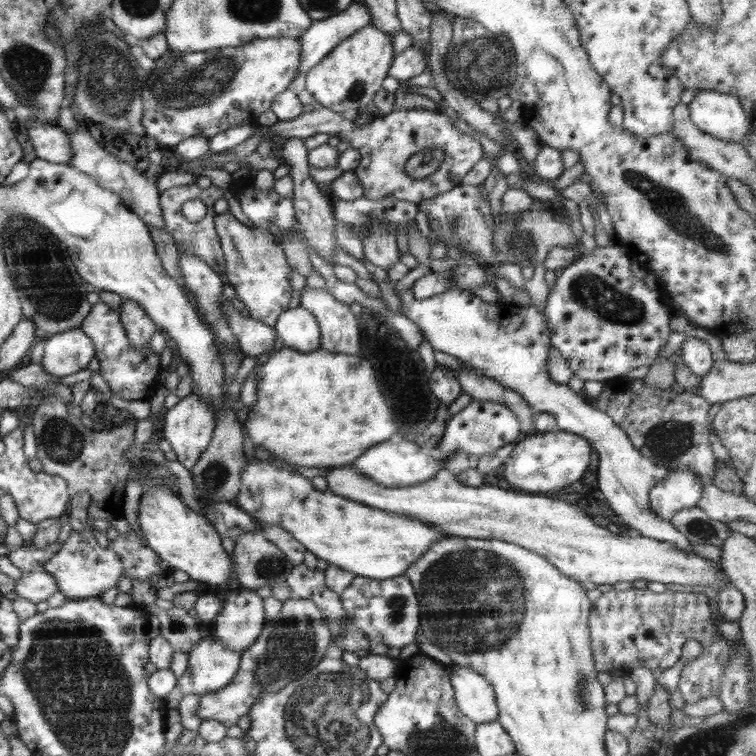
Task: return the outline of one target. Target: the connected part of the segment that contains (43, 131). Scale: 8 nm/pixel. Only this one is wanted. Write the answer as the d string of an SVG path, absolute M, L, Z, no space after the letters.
M27 119L28 137L34 145L37 158L55 164L69 164L73 158L68 135L57 125Z

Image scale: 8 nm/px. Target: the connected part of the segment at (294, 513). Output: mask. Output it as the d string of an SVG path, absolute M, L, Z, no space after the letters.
M270 459L247 460L236 498L237 506L262 526L282 527L318 559L361 577L382 580L402 576L434 542L449 537L416 517L366 506L330 490L321 492L308 478L272 464Z

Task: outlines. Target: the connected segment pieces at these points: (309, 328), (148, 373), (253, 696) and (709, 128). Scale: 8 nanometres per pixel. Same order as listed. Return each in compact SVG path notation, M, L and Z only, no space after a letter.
M298 305L286 309L273 326L280 345L304 352L320 349L321 332L318 321L308 309Z
M102 301L91 305L88 316L84 318L79 328L92 339L96 348L96 358L100 363L99 373L110 386L111 392L122 400L149 399L150 394L155 390L156 378L164 369L160 365L159 355L152 351L150 343L142 347L130 345L120 313Z
M292 597L282 602L282 610L276 617L264 623L264 629L261 631L258 639L249 648L244 649L240 653L239 668L236 675L234 675L234 679L227 686L211 692L211 694L202 695L194 714L201 721L218 720L220 724L224 724L228 729L230 726L236 726L238 720L250 712L252 706L255 706L255 703L264 692L279 692L293 681L307 674L325 657L326 648L332 638L323 616L324 614L318 610L315 602L308 598Z
M708 89L698 91L687 107L696 127L735 144L740 144L753 126L752 117L746 116L739 97L731 94Z

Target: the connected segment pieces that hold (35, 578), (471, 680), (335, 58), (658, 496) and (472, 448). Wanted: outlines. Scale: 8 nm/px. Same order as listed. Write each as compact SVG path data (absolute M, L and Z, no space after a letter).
M41 569L24 574L21 579L15 580L15 582L15 591L18 597L32 600L35 603L46 601L54 592L59 591L56 580Z
M467 667L449 668L455 702L460 712L476 725L497 720L495 691L485 678Z
M374 25L365 26L345 38L320 63L306 75L305 89L321 104L348 120L358 115L358 108L373 103L378 106L378 116L384 118L394 110L396 94L382 87L394 60L393 39Z
M671 469L668 477L649 490L650 507L658 517L670 521L678 510L696 506L704 481L694 469Z
M472 400L468 406L454 414L452 420L448 422L446 431L436 448L438 455L434 457L434 460L438 461L443 468L444 460L454 456L456 452L474 454L480 458L489 457L498 448L521 439L520 431L519 418L506 405L486 400Z

